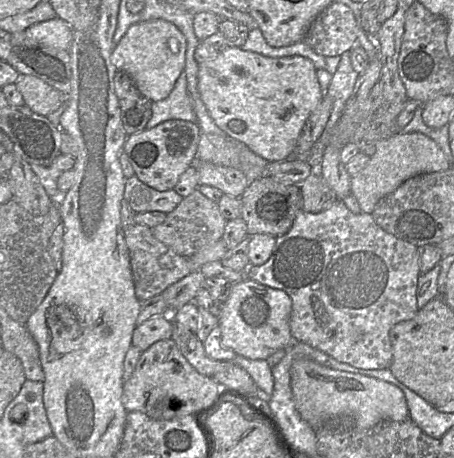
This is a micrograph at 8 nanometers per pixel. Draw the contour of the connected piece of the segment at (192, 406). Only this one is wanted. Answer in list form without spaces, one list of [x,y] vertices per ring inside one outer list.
[[[172,339],[152,344],[140,355],[132,376],[124,382],[121,401],[127,412],[141,412],[156,420],[197,415],[216,396],[219,385],[200,374],[183,356]]]

